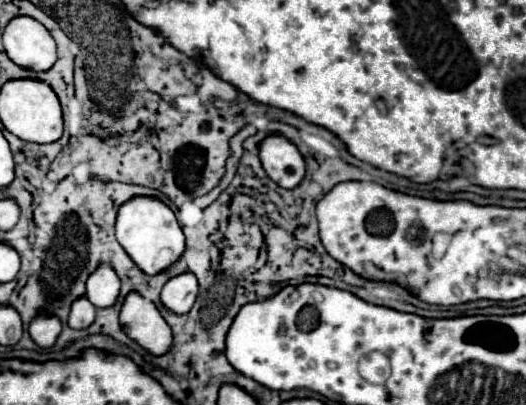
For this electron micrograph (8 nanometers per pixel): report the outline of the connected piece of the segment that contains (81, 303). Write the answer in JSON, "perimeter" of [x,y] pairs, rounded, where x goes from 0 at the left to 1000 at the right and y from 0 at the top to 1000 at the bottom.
{"perimeter":[[[152,731],[137,746],[129,805],[133,810],[167,810],[179,795],[179,780],[183,780],[179,751],[171,751],[171,741],[163,731]]]}

